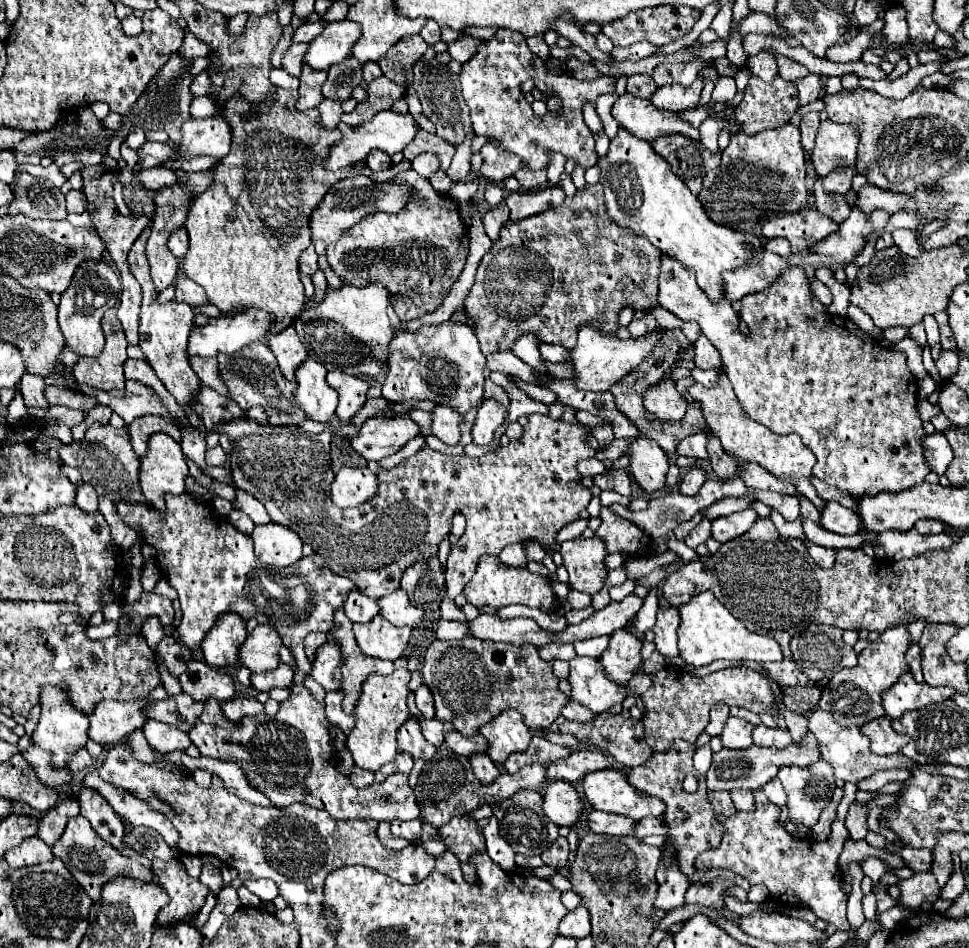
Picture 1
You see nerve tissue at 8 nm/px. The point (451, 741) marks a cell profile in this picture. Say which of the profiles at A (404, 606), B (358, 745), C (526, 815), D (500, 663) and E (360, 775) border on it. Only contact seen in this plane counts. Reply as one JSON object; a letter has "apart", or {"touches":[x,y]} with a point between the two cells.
{"A":"apart","B":"apart","C":"apart","D":{"touches":[464,735]},"E":"apart"}

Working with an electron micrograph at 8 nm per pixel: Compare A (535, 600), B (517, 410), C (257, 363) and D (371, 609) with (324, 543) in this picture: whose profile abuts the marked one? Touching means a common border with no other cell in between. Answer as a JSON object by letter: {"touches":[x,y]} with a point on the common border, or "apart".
{"A":{"touches":[476,568]},"B":{"touches":[538,413]},"C":{"touches":[283,425]},"D":{"touches":[366,594]}}

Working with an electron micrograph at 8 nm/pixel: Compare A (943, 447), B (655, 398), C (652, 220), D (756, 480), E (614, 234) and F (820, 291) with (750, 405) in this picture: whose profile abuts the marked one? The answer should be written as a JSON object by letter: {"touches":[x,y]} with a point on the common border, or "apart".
{"A":{"touches":[923,454]},"B":"apart","C":{"touches":[695,277]},"D":"apart","E":{"touches":[657,280]},"F":{"touches":[808,287]}}

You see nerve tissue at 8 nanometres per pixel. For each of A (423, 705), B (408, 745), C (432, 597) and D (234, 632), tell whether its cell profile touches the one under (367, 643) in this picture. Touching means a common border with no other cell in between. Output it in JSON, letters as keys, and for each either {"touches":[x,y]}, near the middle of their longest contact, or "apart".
{"A":"apart","B":"apart","C":"apart","D":"apart"}

